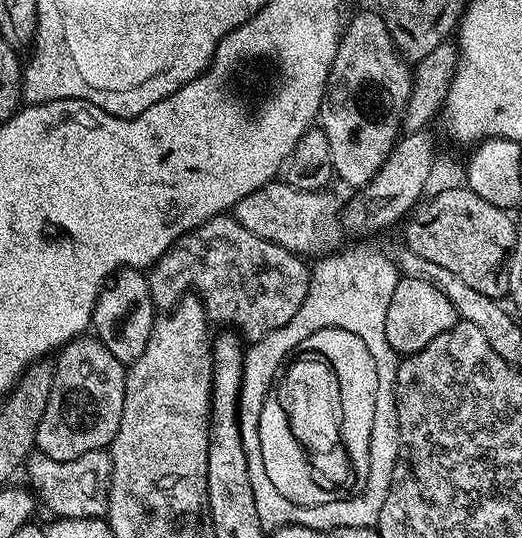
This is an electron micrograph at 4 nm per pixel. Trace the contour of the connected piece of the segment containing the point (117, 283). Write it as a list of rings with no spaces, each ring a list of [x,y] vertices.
[[[125,268],[115,275],[101,290],[98,300],[94,304],[91,329],[95,337],[106,348],[114,360],[131,364],[146,352],[146,344],[150,340],[150,332],[154,328],[158,311],[152,305],[152,293],[148,287],[148,274]]]

